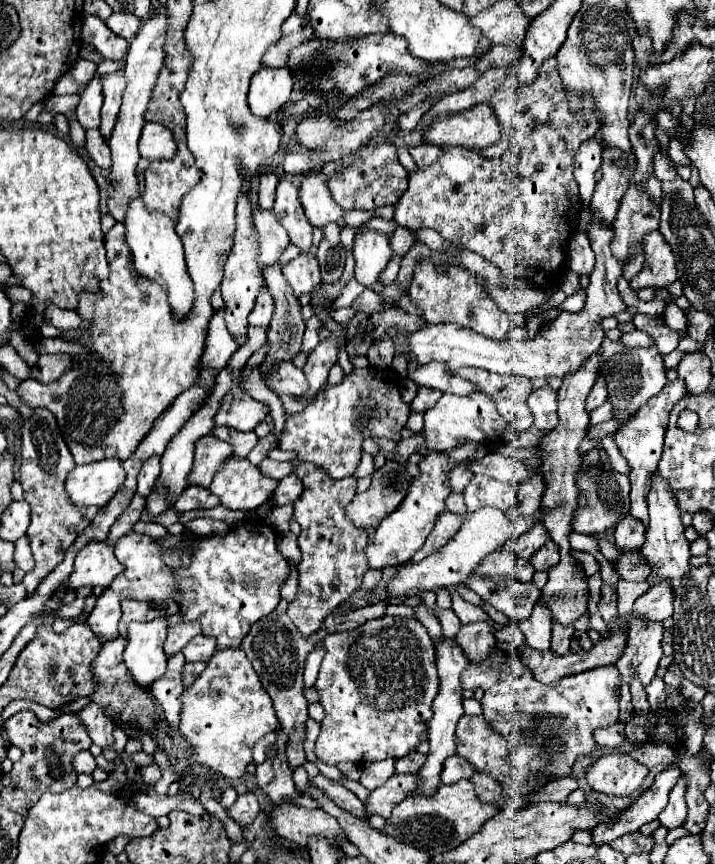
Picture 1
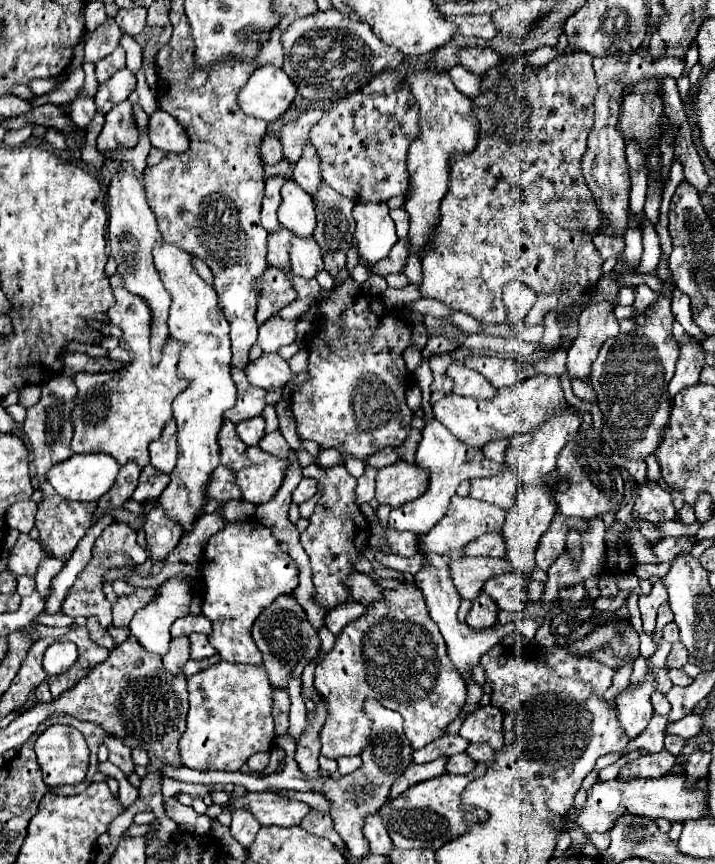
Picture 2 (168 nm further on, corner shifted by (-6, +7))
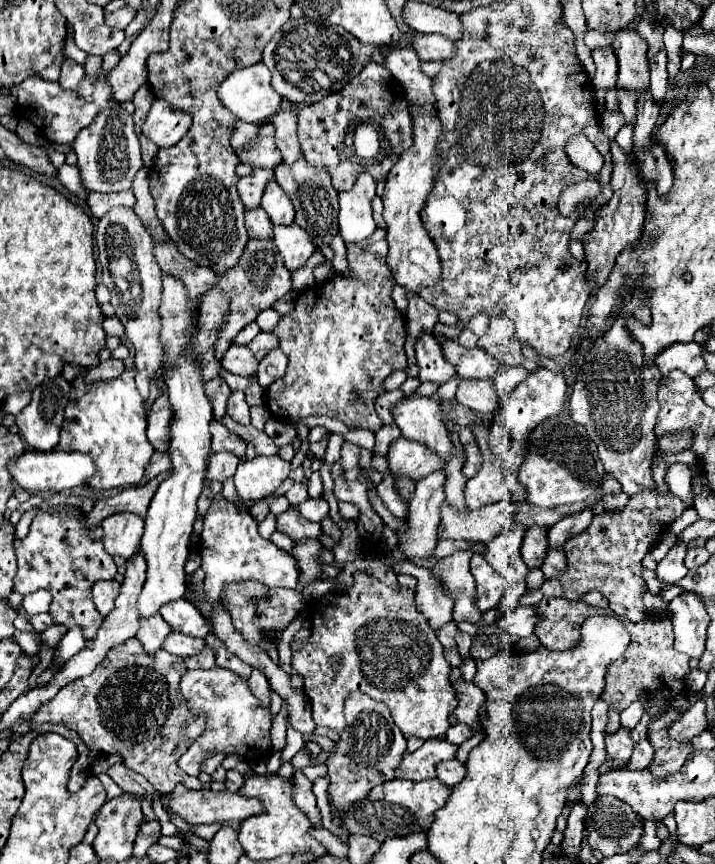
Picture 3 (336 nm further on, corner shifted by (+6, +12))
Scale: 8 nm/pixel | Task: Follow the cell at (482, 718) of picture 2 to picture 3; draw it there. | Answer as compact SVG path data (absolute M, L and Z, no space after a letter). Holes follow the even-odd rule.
M460 681L456 685L456 695L458 695L458 707L456 707L456 717L458 723L464 723L476 731L480 731L480 707L486 701L486 695L474 685Z

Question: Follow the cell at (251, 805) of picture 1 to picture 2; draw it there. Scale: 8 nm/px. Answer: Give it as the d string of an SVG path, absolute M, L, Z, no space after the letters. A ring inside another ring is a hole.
M232 812L232 824L230 824L230 834L244 846L250 848L250 844L254 842L256 832L260 830L260 824L256 822L256 818L250 812Z

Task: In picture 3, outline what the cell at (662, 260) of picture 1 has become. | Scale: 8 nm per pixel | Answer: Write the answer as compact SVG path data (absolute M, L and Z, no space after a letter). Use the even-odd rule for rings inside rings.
M618 91L618 103L620 103L620 113L624 115L628 125L636 123L636 95L628 91Z

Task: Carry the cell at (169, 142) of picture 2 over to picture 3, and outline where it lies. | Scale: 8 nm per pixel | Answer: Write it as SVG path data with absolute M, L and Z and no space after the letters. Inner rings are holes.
M156 99L142 125L142 135L158 147L172 147L186 135L190 123L192 117L188 113L172 111L166 101Z

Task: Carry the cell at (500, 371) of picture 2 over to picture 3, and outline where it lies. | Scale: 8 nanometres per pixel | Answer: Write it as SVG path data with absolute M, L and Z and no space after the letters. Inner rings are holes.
M446 341L442 349L444 349L446 361L456 367L458 377L494 379L496 371L500 369L500 363L480 347L466 349L456 341Z

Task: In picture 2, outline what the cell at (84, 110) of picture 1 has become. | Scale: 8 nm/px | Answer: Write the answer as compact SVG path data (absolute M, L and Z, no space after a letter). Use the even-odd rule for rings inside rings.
M122 68L112 78L108 78L98 86L98 92L94 96L96 108L106 114L116 104L124 102L134 90L136 90L136 76L128 68Z

